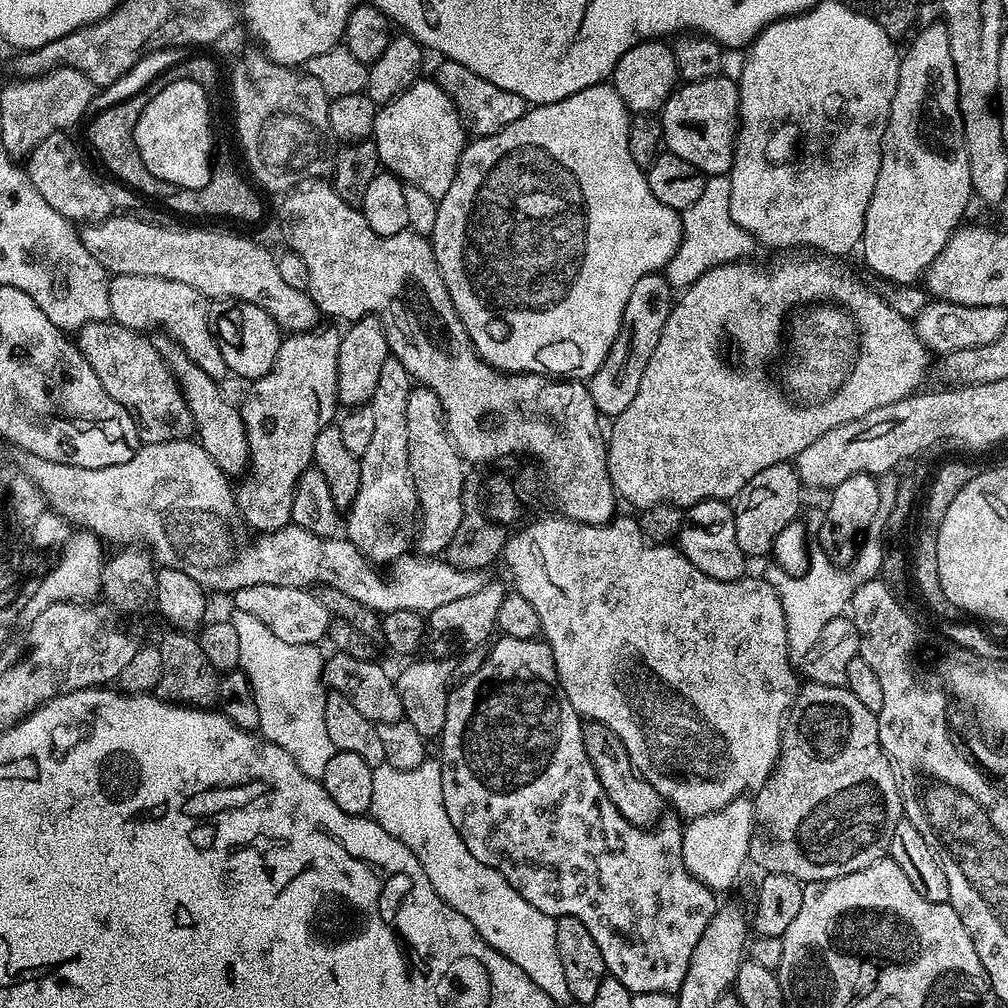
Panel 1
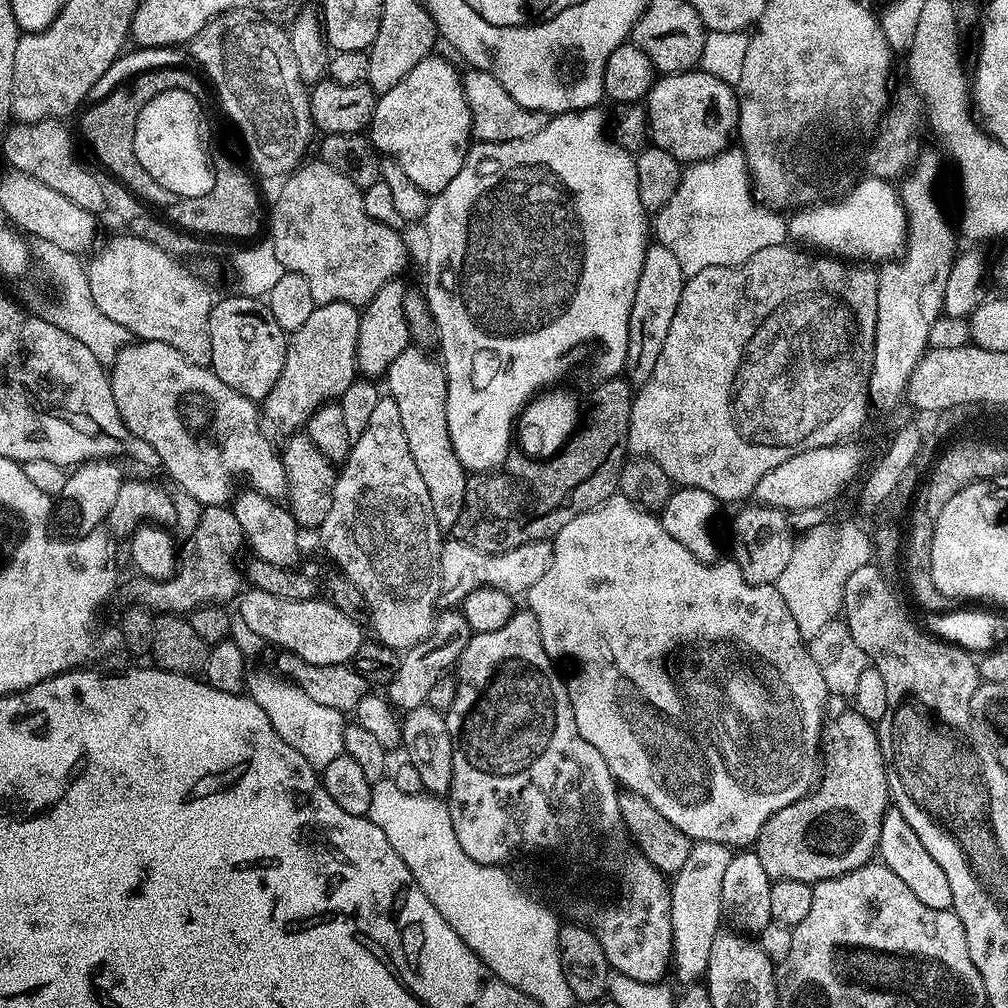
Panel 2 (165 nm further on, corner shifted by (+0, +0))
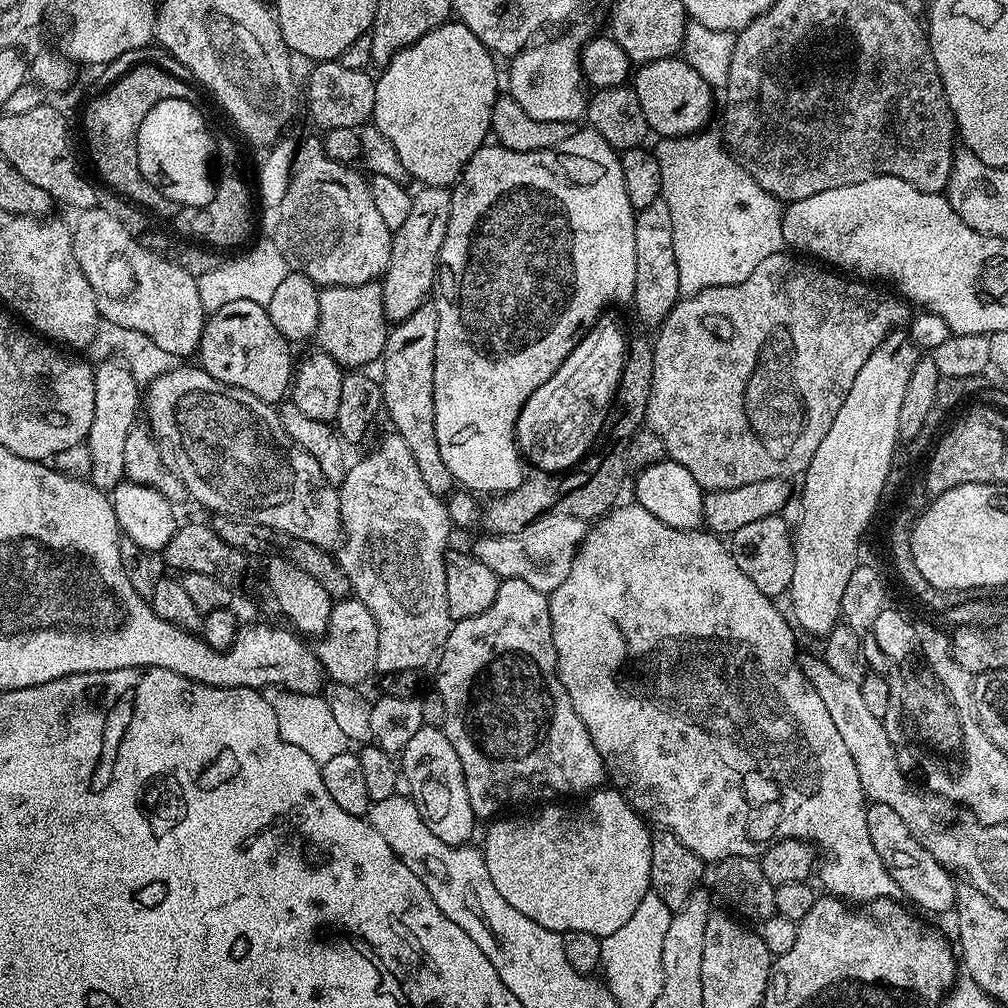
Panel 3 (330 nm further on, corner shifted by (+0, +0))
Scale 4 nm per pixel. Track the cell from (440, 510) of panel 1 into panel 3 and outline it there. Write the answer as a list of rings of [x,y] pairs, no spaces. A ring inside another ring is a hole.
[[[426,302],[410,314],[401,324],[395,325],[388,333],[388,341],[384,347],[382,365],[384,376],[379,377],[380,389],[384,395],[383,411],[388,412],[392,419],[391,427],[406,442],[414,462],[418,462],[418,470],[422,474],[422,482],[435,496],[444,498],[453,491],[454,481],[450,474],[450,466],[442,462],[442,450],[438,450],[438,434],[434,430],[434,354],[436,353],[436,339],[438,338],[438,314],[435,303]]]

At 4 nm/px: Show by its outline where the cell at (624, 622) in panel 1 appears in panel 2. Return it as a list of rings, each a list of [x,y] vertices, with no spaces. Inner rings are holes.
[[[619,494],[588,513],[578,514],[572,522],[557,530],[550,543],[550,564],[542,578],[530,586],[526,594],[526,608],[534,614],[534,618],[538,618],[546,654],[557,665],[568,667],[568,697],[574,710],[574,722],[578,722],[578,734],[582,734],[582,738],[586,738],[586,742],[602,754],[602,758],[606,758],[606,766],[612,771],[612,779],[617,785],[642,794],[654,810],[674,822],[674,826],[678,826],[678,830],[682,830],[689,840],[706,840],[729,846],[755,845],[756,835],[775,812],[808,794],[814,780],[812,759],[817,759],[820,733],[826,719],[824,707],[830,701],[826,682],[822,674],[818,674],[814,658],[810,658],[806,638],[798,630],[798,622],[794,622],[779,587],[746,582],[735,562],[704,564],[694,558],[682,542],[674,542],[653,513],[643,511],[639,504]]]

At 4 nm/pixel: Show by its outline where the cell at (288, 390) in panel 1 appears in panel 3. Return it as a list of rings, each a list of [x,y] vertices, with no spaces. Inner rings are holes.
[[[379,282],[362,286],[334,286],[320,288],[318,318],[314,333],[315,347],[324,352],[345,370],[360,370],[364,364],[372,364],[384,355],[388,341],[389,325],[382,319],[380,299],[382,286]]]

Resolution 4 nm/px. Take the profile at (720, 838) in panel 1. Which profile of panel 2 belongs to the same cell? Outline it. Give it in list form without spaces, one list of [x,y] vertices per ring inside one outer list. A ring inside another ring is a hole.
[[[695,841],[690,852],[686,854],[686,862],[682,862],[682,870],[678,870],[671,877],[672,963],[674,976],[676,972],[681,985],[693,983],[708,971],[710,946],[714,946],[714,938],[722,928],[722,878],[726,874],[726,866],[730,866],[733,855],[733,849],[727,844]]]

